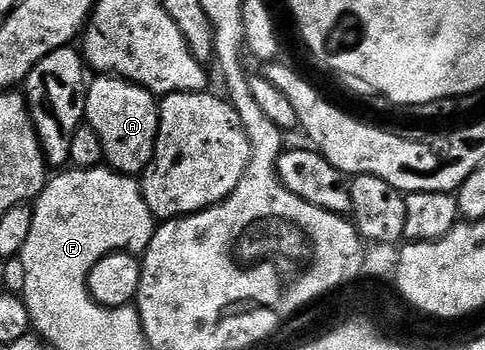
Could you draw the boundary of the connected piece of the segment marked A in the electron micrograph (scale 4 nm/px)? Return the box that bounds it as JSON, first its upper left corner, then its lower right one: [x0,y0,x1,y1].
[85,73,159,177]

